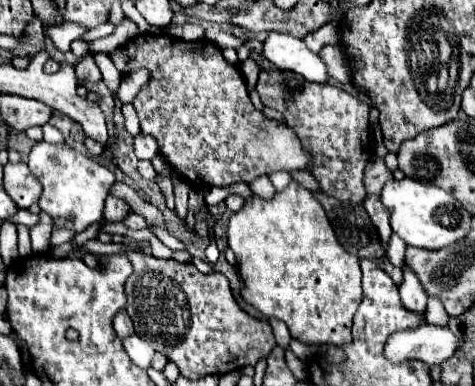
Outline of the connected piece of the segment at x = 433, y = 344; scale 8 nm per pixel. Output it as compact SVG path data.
M422 324L390 336L386 342L386 358L392 362L416 358L428 366L434 366L454 356L456 348L458 340L448 326Z

